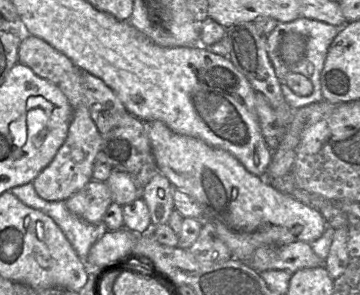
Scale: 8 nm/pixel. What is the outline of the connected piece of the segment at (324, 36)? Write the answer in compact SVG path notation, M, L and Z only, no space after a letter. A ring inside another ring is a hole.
M299 17L298 19L279 23L267 36L267 54L274 68L275 74L281 82L281 91L285 101L292 109L310 105L324 100L321 91L321 72L323 70L329 47L339 33L339 27L327 24L322 21ZM289 73L299 73L309 79L313 85L311 95L301 97L295 94L284 84Z

